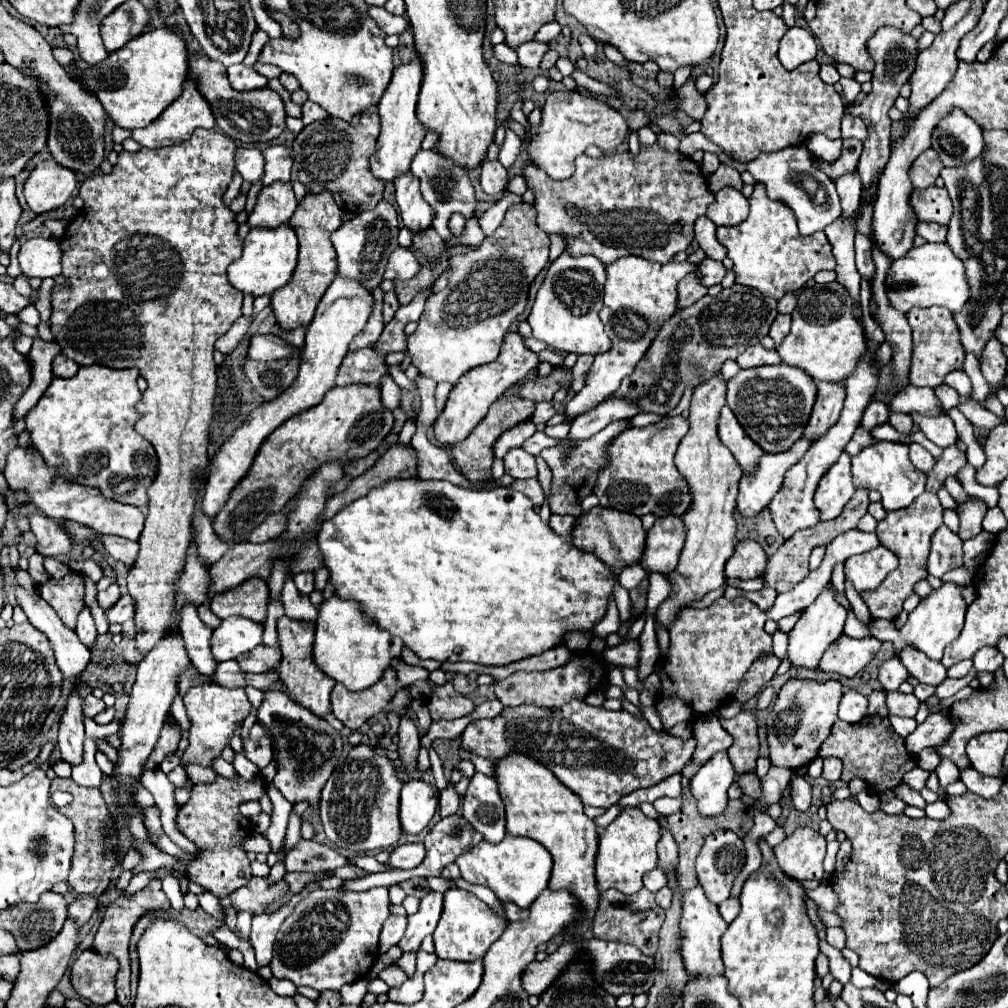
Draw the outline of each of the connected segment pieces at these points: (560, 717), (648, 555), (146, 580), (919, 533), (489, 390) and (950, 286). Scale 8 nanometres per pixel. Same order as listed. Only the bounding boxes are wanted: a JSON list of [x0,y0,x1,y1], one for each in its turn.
[[460,700,696,808],[640,516,684,574],[52,128,242,654],[860,492,944,620],[434,332,538,446],[886,244,968,312]]

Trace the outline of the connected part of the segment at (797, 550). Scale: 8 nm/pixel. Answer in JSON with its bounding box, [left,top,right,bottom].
[764,488,870,592]

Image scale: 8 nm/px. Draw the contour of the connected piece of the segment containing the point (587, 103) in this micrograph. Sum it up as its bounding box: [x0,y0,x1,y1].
[526,92,628,180]

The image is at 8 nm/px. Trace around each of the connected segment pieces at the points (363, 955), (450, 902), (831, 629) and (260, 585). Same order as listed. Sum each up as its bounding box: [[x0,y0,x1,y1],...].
[[270,888,388,992],[434,888,506,960],[786,584,846,670],[210,578,268,622]]

